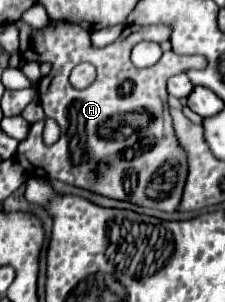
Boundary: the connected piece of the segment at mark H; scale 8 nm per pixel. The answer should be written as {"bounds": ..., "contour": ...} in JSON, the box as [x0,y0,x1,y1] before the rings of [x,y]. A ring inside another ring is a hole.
{"bounds":[16,20,206,212],"contour":[[[18,20],[16,26],[21,57],[26,46],[24,40],[28,40],[24,52],[27,57],[30,48],[32,53],[42,56],[40,62],[52,64],[52,72],[38,82],[40,104],[46,118],[56,120],[60,126],[58,142],[46,146],[42,140],[44,120],[32,124],[28,138],[20,142],[16,152],[16,160],[22,168],[32,176],[62,180],[106,198],[128,200],[144,208],[174,212],[182,198],[188,164],[184,150],[174,138],[166,102],[166,82],[174,74],[182,74],[192,68],[206,68],[206,58],[164,54],[150,68],[134,68],[130,62],[130,50],[134,44],[142,40],[168,40],[170,30],[166,26],[126,26],[116,42],[102,48],[92,46],[90,32],[72,22],[50,20],[50,24],[42,30],[36,30],[22,20]],[[80,62],[90,62],[98,70],[96,82],[84,90],[72,88],[68,82],[72,66]]]}

